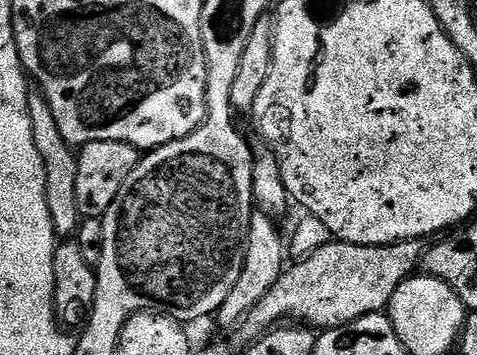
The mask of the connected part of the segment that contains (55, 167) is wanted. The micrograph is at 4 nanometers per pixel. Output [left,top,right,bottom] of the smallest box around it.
[28,92,82,239]

